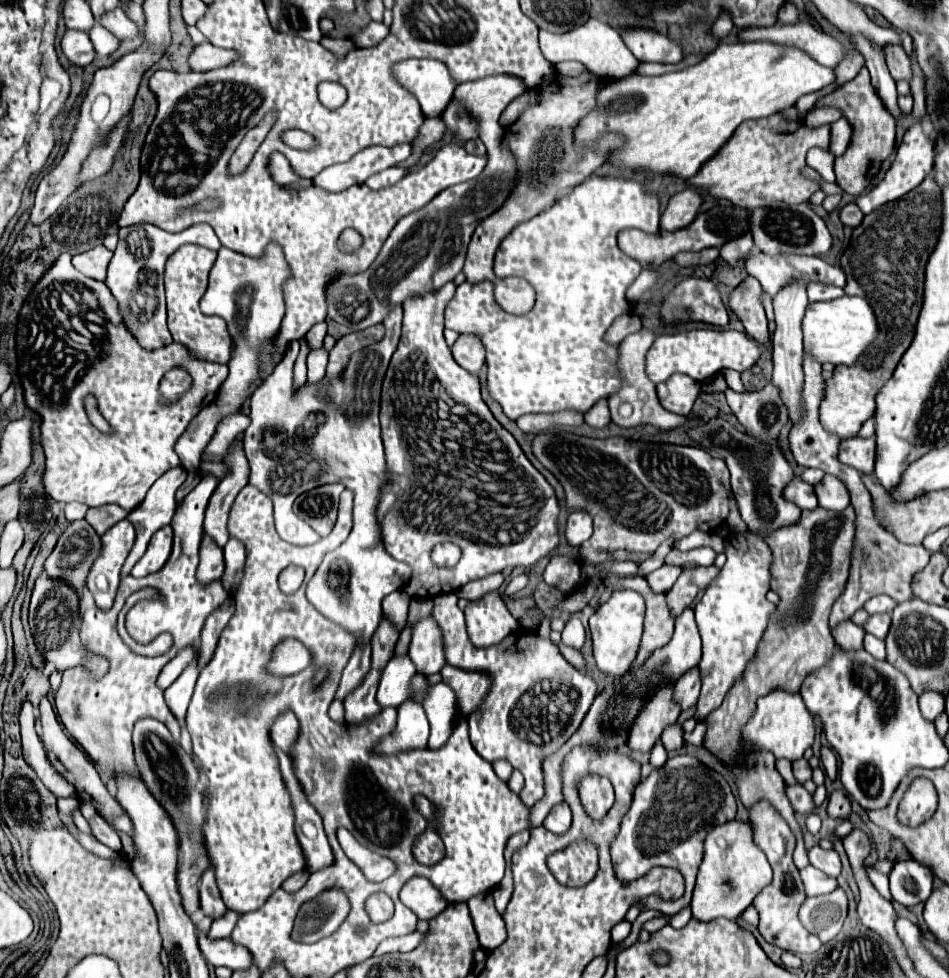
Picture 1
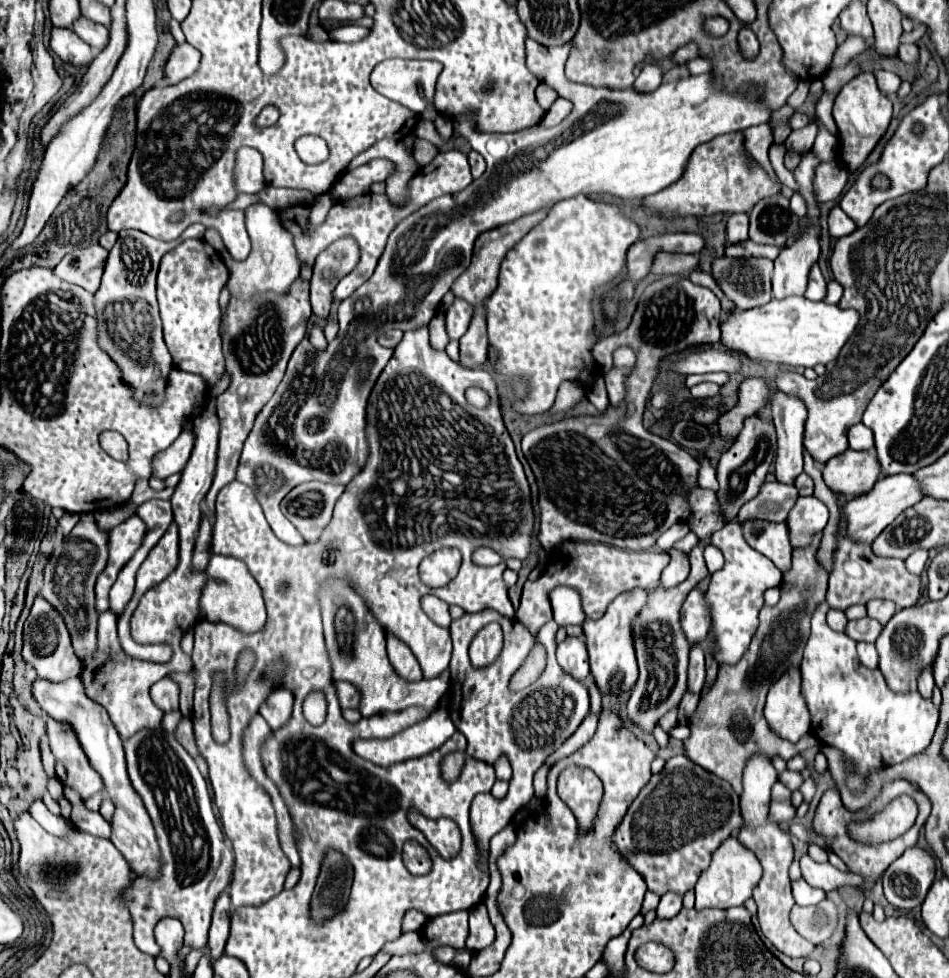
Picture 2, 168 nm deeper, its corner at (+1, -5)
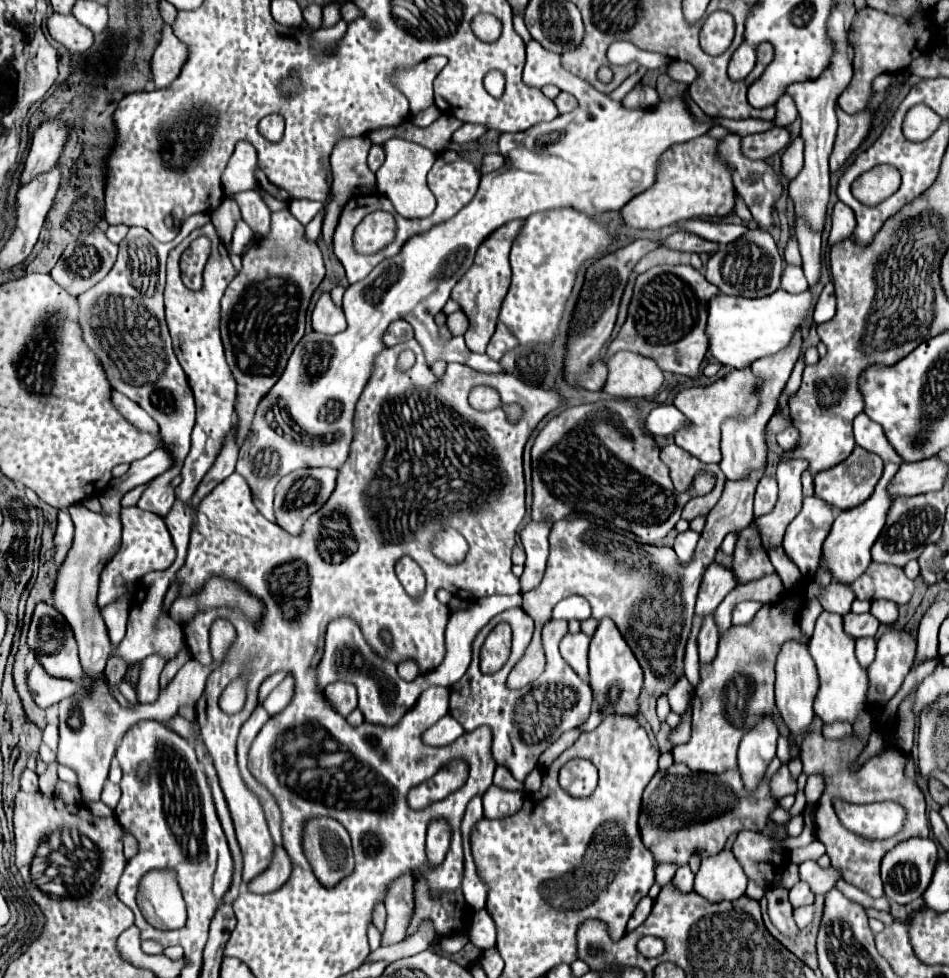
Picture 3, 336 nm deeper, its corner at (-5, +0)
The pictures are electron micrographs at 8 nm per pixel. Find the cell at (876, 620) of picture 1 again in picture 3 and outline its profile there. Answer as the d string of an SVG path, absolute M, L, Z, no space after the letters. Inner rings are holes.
M847 613L843 617L843 627L845 627L845 633L849 633L851 637L859 639L859 637L875 637L877 629L879 629L879 621L871 615L871 613L863 613L863 615L857 615L857 613Z

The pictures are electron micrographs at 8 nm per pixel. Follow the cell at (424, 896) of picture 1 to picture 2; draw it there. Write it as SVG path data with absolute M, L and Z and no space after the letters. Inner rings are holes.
M407 910L405 916L403 916L403 934L419 930L425 922L427 922L427 918L425 918L423 912L419 912L419 910Z

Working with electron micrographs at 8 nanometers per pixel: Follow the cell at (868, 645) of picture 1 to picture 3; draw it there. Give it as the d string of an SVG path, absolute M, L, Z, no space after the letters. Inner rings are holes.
M863 637L863 639L857 639L857 645L855 645L855 653L857 653L857 659L863 667L869 667L875 659L875 645L877 641L873 637Z

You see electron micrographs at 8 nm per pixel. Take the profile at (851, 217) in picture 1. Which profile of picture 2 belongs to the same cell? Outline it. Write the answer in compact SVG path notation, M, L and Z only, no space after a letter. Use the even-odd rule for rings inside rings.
M835 206L831 212L829 212L829 234L833 236L833 238L841 238L841 236L847 236L847 234L851 234L857 226L855 226L855 222L839 208L839 206Z

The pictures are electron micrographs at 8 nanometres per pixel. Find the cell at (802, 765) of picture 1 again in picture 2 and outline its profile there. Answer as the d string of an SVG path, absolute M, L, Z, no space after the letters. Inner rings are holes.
M789 770L781 772L781 774L779 774L779 780L781 780L781 784L785 784L791 792L795 792L795 790L803 784L801 774L799 774L799 772L789 772Z

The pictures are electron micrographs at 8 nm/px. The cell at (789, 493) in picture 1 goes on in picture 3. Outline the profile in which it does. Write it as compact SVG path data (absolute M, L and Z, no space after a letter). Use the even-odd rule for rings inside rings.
M763 477L757 485L757 493L755 493L755 517L767 515L773 511L773 507L777 505L779 499L779 489L777 489L777 481L773 477Z

